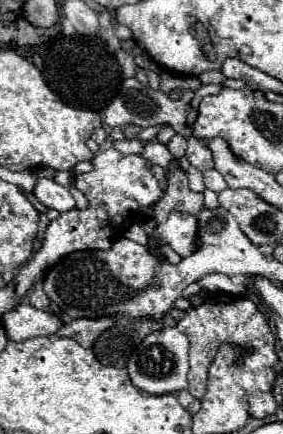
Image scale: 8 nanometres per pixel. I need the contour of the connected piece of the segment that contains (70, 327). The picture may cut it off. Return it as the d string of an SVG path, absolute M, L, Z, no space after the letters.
M102 317L100 321L92 321L92 319L74 319L68 325L62 325L56 335L60 337L72 337L76 339L82 347L92 347L92 343L96 341L96 337L106 331L108 327L112 327L112 317Z

